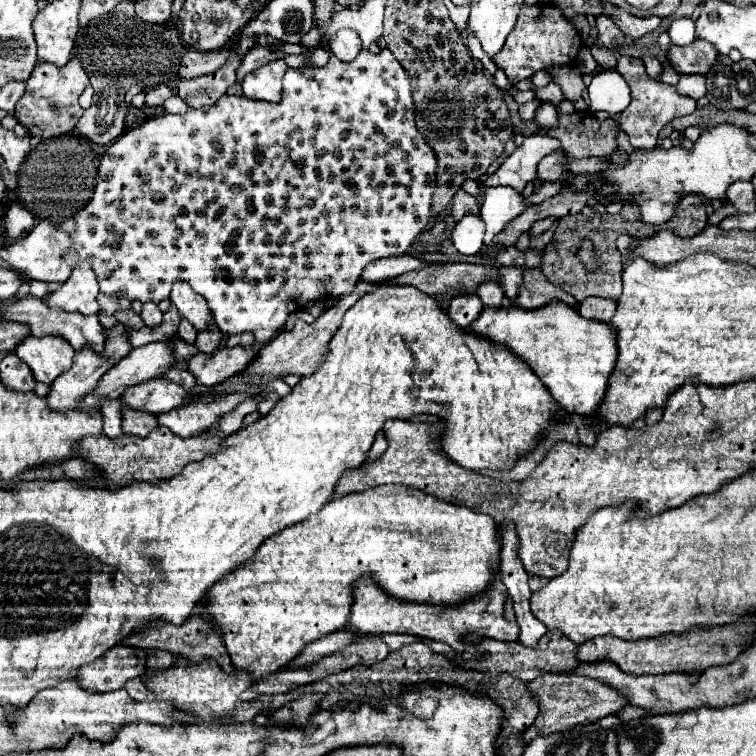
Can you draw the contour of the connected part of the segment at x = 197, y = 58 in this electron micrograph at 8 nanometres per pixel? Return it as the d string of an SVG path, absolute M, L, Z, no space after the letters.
M223 48L219 52L187 50L181 58L181 64L179 64L179 78L187 80L187 78L197 78L203 74L215 72L217 68L221 68L221 64L225 64L231 50L233 48Z

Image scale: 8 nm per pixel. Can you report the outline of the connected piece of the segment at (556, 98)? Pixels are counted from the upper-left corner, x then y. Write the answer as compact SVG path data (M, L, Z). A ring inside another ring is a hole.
M555 82L547 84L545 88L535 88L535 96L537 96L541 102L549 102L549 104L555 104L555 106L565 100L561 88L559 88Z

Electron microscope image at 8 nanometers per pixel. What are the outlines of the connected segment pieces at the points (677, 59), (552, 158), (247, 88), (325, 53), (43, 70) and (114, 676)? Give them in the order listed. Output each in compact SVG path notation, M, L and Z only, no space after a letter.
M695 38L689 46L669 44L667 62L677 74L707 74L717 58L717 50L711 42Z
M557 150L549 156L545 156L537 164L537 180L545 182L545 180L555 180L555 176L563 176L563 172L567 172L567 168L561 164L561 156L563 156L563 150Z
M275 60L259 70L245 76L243 84L243 96L251 100L265 100L265 102L281 102L283 94L283 74L287 70L285 60Z
M317 46L317 48L311 48L311 50L309 50L307 58L315 64L315 67L323 67L323 64L327 64L327 62L329 62L331 52L329 52L329 50L325 50L325 48L321 48L321 46Z
M71 58L63 68L57 68L55 64L37 64L31 78L27 80L27 90L19 104L15 106L15 118L29 130L31 136L39 136L45 132L47 138L67 134L75 128L77 120L83 114L83 108L79 106L77 98L87 88L89 76L81 68L77 58Z
M129 646L107 650L99 660L77 670L75 680L87 692L111 692L125 686L129 678L141 676L145 670L145 652Z

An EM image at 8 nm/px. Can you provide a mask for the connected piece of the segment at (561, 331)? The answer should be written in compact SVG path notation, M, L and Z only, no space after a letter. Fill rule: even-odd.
M551 302L541 310L523 310L519 306L485 306L479 318L467 326L465 332L493 340L493 344L505 346L517 354L551 390L553 398L569 414L577 416L593 416L597 412L597 404L605 394L607 380L617 360L613 330L603 322L583 318L575 308L561 302Z

